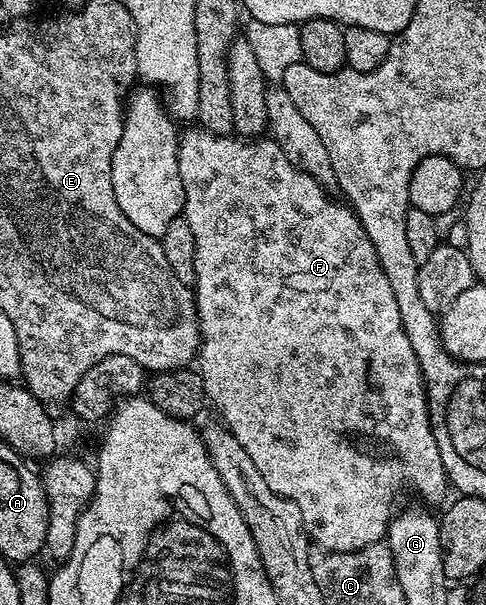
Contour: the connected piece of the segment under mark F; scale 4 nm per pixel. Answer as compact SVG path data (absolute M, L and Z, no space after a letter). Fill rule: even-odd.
M201 127L193 128L188 130L187 133L185 130L178 138L178 162L180 163L180 179L184 183L184 195L186 196L182 204L182 212L188 227L192 227L192 237L196 239L196 279L192 283L194 302L198 308L198 332L200 334L196 372L204 383L207 402L211 406L215 405L218 408L218 413L222 416L219 417L221 424L230 430L230 434L238 440L240 447L244 447L244 451L248 451L248 459L252 459L252 463L256 463L260 475L264 475L264 483L268 483L268 487L272 487L274 493L287 497L289 501L296 503L296 507L300 507L302 524L305 525L311 542L319 550L327 553L347 553L348 551L356 551L360 547L377 545L385 538L386 529L390 526L390 519L396 513L394 504L397 503L398 496L405 489L411 489L412 492L419 493L426 501L438 501L445 495L446 489L448 490L448 471L444 467L440 455L438 433L430 421L430 406L426 399L426 383L422 380L422 372L420 371L420 363L416 359L416 351L412 351L412 343L408 343L408 335L400 323L400 307L396 307L396 295L392 295L392 287L388 284L388 275L384 275L384 271L376 259L376 251L349 204L343 203L341 200L338 200L339 202L333 201L330 198L333 196L322 188L320 182L312 175L308 175L295 167L288 159L288 155L284 155L284 151L280 151L280 147L275 141L269 139L243 139L237 135L207 133Z

